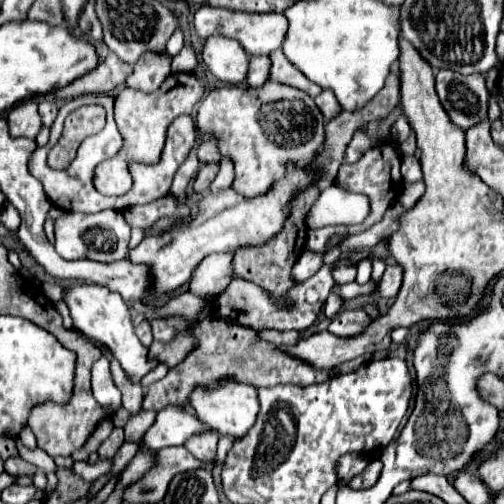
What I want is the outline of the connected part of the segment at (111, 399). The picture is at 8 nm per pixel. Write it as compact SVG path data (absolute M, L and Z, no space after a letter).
M101 356L95 366L93 366L93 380L91 380L91 390L95 400L101 406L109 408L121 408L121 392L115 388L109 372L109 360L107 356Z

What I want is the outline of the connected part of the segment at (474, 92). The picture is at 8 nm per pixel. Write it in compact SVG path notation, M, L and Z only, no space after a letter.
M437 70L437 94L453 124L467 130L487 118L489 92L481 74L463 76L455 70Z

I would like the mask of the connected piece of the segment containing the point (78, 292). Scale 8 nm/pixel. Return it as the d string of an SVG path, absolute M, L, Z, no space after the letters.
M71 284L65 288L65 302L69 306L75 328L83 332L87 338L95 338L97 342L105 344L111 350L111 354L119 360L125 376L131 382L141 384L143 376L147 376L151 370L157 368L159 362L155 358L149 358L149 348L145 348L141 340L137 338L133 322L131 322L129 306L123 302L119 294L111 294L103 286Z

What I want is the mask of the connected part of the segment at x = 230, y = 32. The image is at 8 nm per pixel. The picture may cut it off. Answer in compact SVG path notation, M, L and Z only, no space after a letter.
M203 4L197 12L195 12L195 30L201 38L209 38L213 34L221 34L227 38L235 38L241 42L241 46L247 50L247 54L251 56L259 56L261 52L273 52L279 50L283 46L285 34L287 34L287 18L283 14L251 14L251 12L233 12L233 10L225 10L225 8L213 8Z

